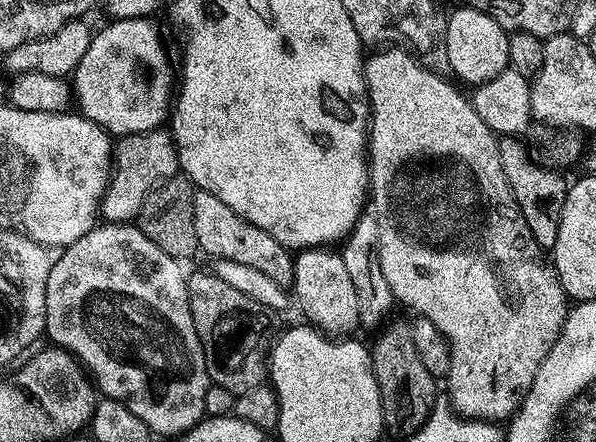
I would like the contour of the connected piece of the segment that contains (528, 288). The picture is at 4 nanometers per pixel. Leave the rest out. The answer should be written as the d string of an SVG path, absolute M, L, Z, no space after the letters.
M379 49L375 56L366 60L363 76L367 82L367 102L371 105L369 116L369 211L377 221L377 253L381 261L381 273L385 273L385 281L391 290L391 298L396 304L404 303L415 315L423 315L445 337L451 350L451 364L447 366L445 382L451 394L449 403L464 419L477 419L485 423L498 424L499 419L510 420L523 403L523 398L533 385L533 377L537 377L537 369L549 357L549 349L557 341L561 329L567 320L569 300L561 289L559 274L555 271L554 262L548 252L537 245L537 237L529 233L529 225L525 225L525 217L509 189L509 181L505 181L505 173L501 169L499 156L499 139L495 132L477 117L477 109L473 109L470 98L462 95L454 82L449 83L440 72L431 71L423 66L410 51L406 49Z

